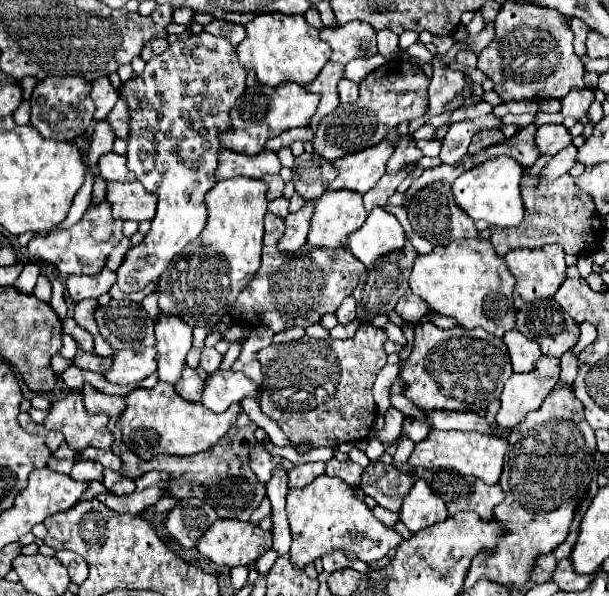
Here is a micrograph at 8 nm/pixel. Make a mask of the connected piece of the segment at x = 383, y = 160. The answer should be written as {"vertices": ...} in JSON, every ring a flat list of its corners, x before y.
{"vertices":[[383,139,383,143,375,147,337,159,335,167,339,169,339,175,333,183,329,183,329,189,351,189,365,195,385,175,387,161,393,151,395,141]]}

